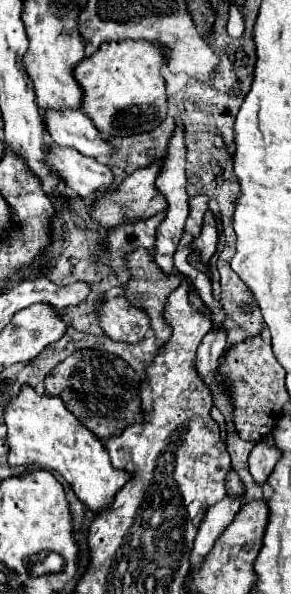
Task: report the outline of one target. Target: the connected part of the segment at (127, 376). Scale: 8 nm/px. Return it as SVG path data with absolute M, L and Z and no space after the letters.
M82 349L80 353L72 353L72 357L66 357L60 365L56 365L46 377L44 385L46 395L60 397L82 425L86 425L102 441L108 441L120 435L128 425L144 421L140 381L142 379L136 375L136 371L120 357L108 351Z

